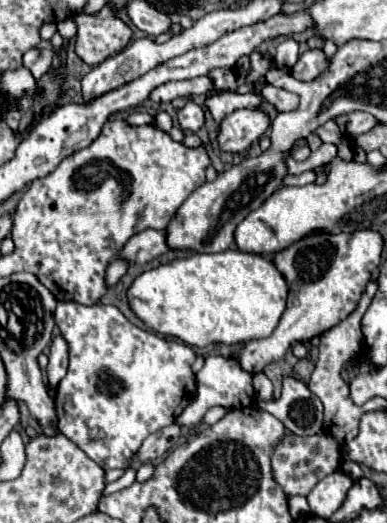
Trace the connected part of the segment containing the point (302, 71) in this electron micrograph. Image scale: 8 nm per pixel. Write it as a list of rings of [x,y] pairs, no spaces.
[[[306,50],[304,54],[300,54],[298,62],[290,68],[290,74],[296,78],[296,80],[302,80],[302,82],[310,82],[314,78],[318,78],[322,72],[328,70],[328,58],[324,54],[324,50]]]

